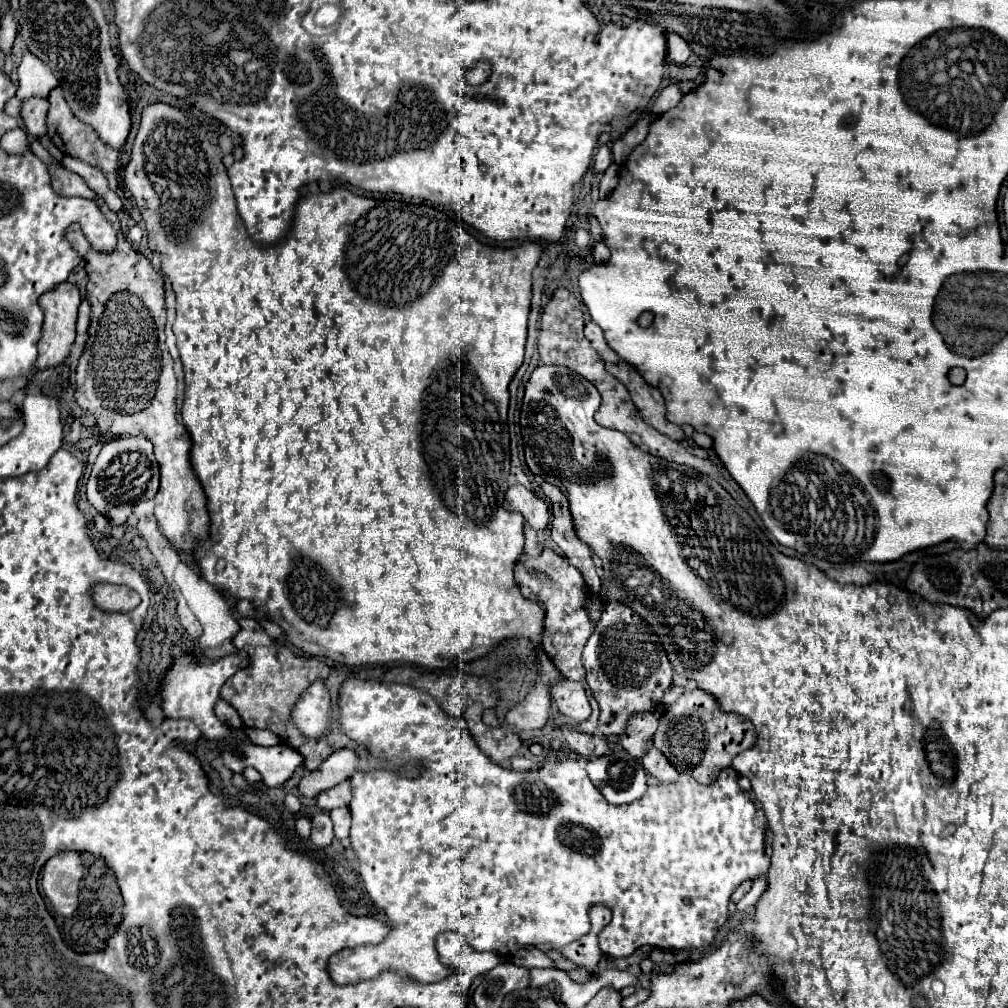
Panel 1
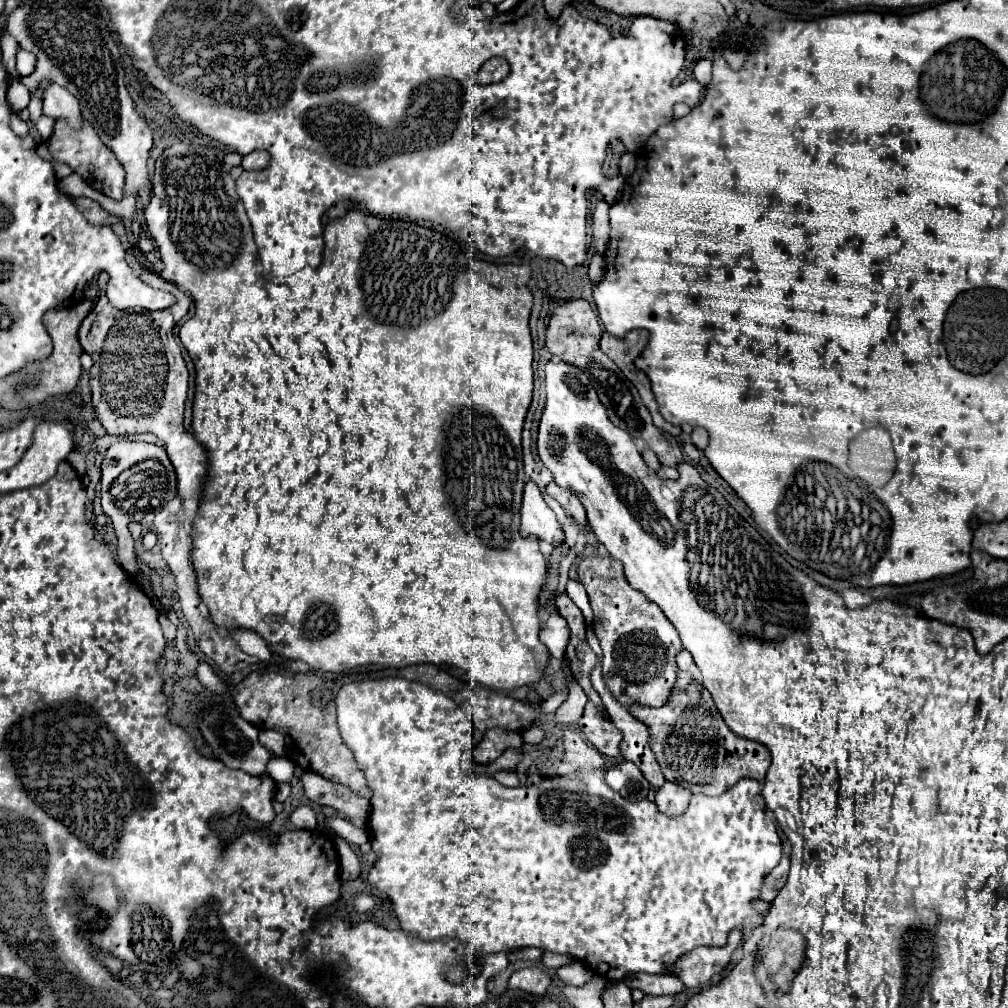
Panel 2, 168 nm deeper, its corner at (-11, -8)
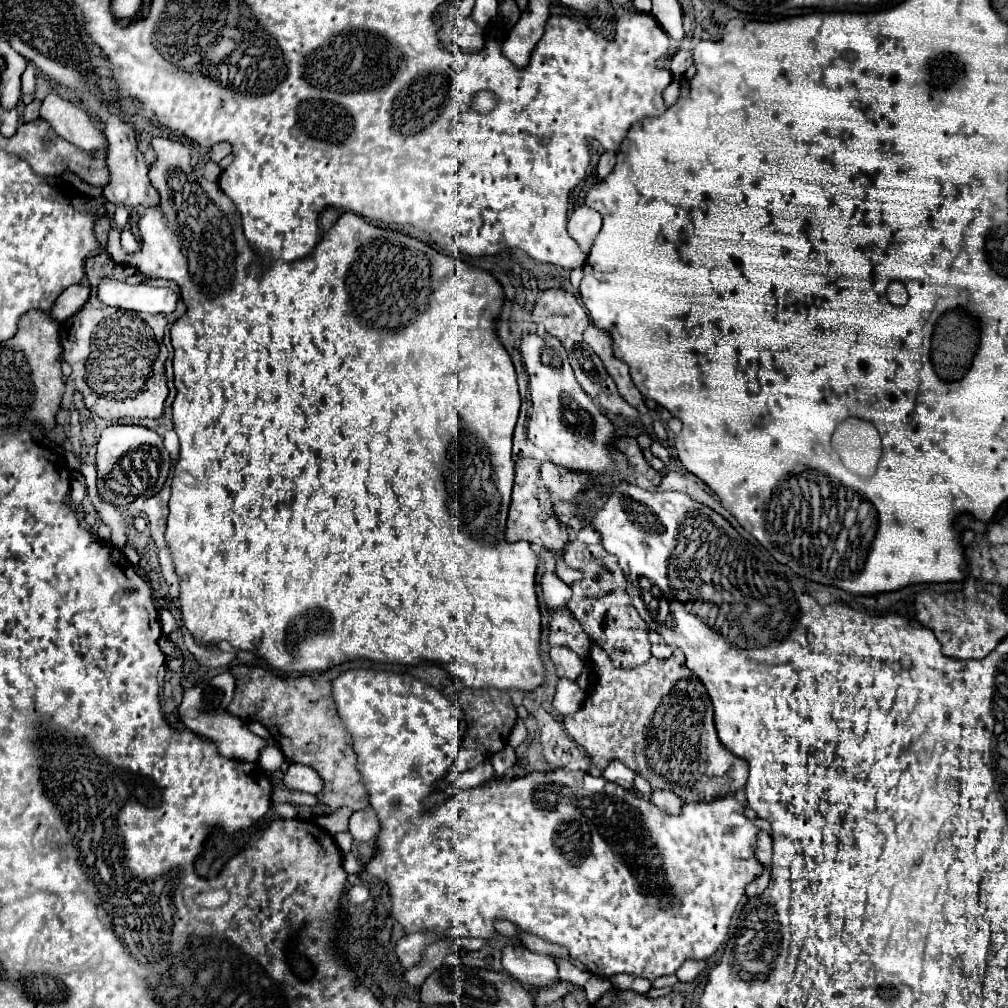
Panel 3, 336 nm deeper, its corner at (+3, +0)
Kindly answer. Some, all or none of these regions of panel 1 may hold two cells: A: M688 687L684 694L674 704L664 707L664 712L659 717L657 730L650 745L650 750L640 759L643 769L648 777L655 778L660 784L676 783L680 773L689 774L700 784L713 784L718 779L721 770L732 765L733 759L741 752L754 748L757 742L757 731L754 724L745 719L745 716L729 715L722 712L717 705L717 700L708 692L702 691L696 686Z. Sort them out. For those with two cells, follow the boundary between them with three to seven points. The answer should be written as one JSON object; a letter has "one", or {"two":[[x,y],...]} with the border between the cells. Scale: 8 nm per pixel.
{"A":{"two":[[651,743],[665,758],[680,772]]}}

